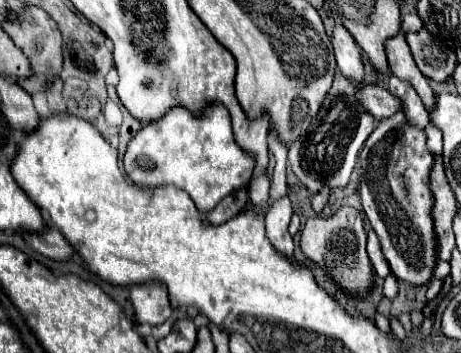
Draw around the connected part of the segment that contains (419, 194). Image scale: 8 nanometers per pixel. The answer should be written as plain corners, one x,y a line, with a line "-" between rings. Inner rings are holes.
404,113
382,119
366,139
360,163
362,209
378,235
392,275
410,285
428,285
438,261
438,243
432,221
434,193
430,187
434,155
426,147
424,129
414,127
-
408,183
412,183
412,193
408,191

